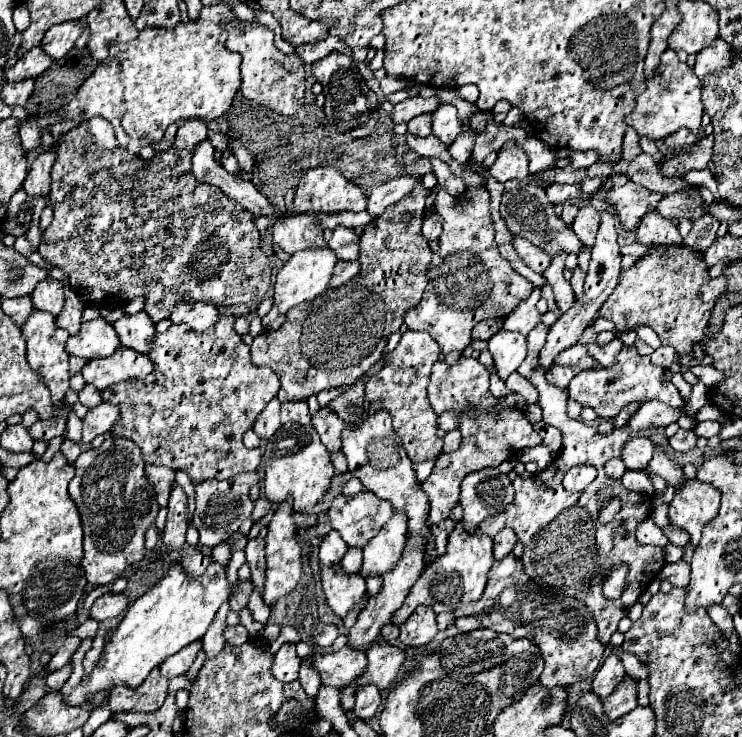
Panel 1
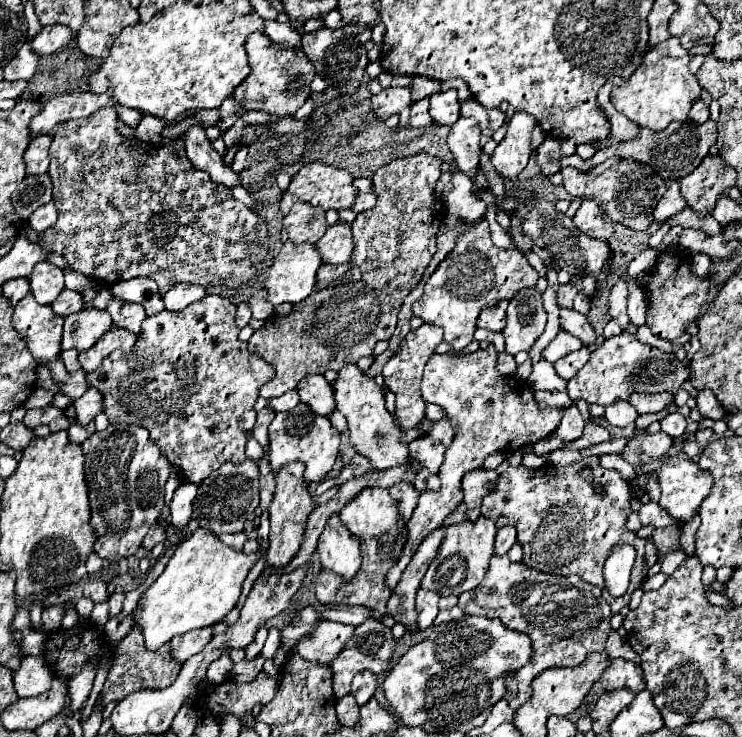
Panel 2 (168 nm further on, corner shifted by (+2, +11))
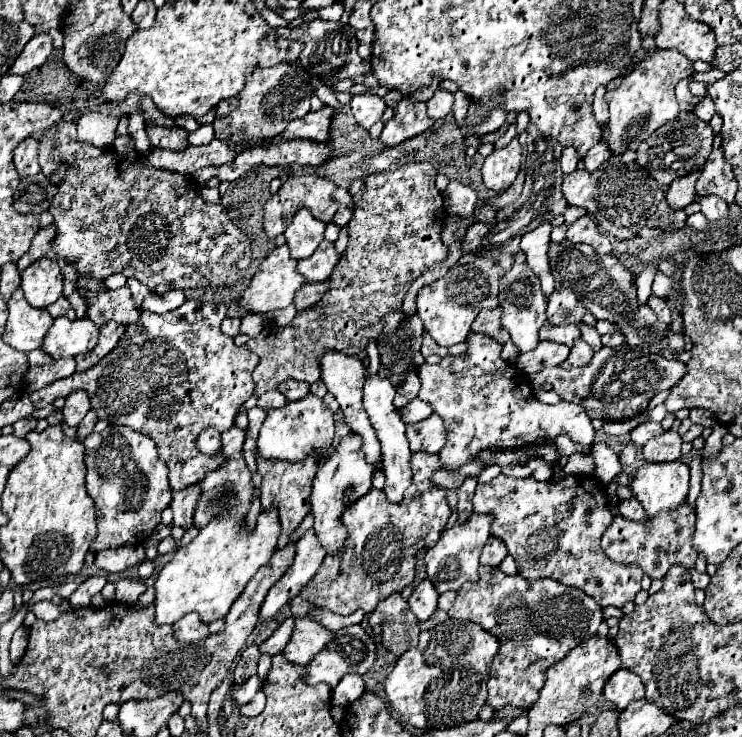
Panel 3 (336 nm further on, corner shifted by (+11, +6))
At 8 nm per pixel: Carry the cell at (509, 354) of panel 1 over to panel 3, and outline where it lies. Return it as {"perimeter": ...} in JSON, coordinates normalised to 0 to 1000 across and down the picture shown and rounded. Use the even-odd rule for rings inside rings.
{"perimeter":[[[699,336],[697,342],[691,342],[691,361],[686,369],[681,369],[681,374],[675,377],[675,388],[673,388],[673,410],[678,418],[678,429],[675,429],[675,442],[681,448],[686,448],[689,461],[694,464],[694,469],[702,478],[713,478],[726,467],[726,445],[732,442],[735,431],[735,418],[737,418],[737,404],[729,396],[729,385],[724,383],[724,374],[718,372],[718,366],[713,366],[710,355],[708,355],[708,345]]]}

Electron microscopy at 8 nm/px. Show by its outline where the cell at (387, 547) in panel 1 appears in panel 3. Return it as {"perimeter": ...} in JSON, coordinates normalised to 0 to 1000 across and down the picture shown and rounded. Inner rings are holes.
{"perimeter":[[[503,507],[492,513],[492,535],[489,535],[489,551],[497,562],[497,570],[508,586],[508,594],[513,600],[513,611],[516,611],[516,643],[522,646],[522,657],[519,657],[519,670],[524,681],[540,681],[543,678],[543,668],[554,659],[554,632],[551,632],[551,621],[554,621],[554,611],[551,611],[551,600],[546,594],[546,575],[540,573],[540,564],[535,559],[535,554],[530,551],[530,537],[532,537],[532,526],[524,521],[524,516],[511,513],[511,507]]]}

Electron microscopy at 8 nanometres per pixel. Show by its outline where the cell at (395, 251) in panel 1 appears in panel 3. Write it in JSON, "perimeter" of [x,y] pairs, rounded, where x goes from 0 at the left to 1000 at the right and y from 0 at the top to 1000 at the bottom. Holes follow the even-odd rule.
{"perimeter":[[[565,220],[532,233],[497,236],[470,252],[478,274],[476,296],[468,304],[470,331],[460,347],[465,355],[457,355],[443,374],[443,393],[422,418],[400,423],[387,442],[363,437],[346,459],[333,464],[333,472],[352,486],[341,505],[346,537],[389,513],[414,521],[430,516],[430,483],[438,475],[481,483],[497,461],[511,459],[516,429],[543,412],[554,383],[605,347],[594,328],[597,299],[589,288],[600,288],[600,282],[586,242],[584,223]]]}

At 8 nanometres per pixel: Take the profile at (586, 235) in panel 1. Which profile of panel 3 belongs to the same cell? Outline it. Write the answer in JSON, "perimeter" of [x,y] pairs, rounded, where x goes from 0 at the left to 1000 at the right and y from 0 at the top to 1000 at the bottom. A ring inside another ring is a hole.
{"perimeter":[[[786,293],[780,296],[775,304],[770,304],[764,309],[764,326],[772,328],[772,331],[794,331],[802,336],[805,345],[821,345],[823,342],[823,328],[818,320],[813,320],[802,301],[794,296],[794,293]]]}

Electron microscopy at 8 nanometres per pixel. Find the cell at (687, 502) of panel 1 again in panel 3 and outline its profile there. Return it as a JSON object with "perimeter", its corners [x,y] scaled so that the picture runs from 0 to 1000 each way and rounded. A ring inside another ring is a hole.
{"perimeter":[[[864,627],[850,654],[853,673],[875,700],[915,687],[929,668],[929,632],[920,627]]]}

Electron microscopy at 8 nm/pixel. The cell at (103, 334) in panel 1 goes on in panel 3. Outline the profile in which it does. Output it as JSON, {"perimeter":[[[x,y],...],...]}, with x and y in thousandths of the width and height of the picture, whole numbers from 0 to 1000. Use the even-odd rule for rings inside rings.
{"perimeter":[[[88,429],[74,431],[66,453],[55,469],[61,480],[69,486],[90,486],[104,483],[109,478],[120,478],[128,472],[133,456],[133,445],[120,434],[93,434]]]}

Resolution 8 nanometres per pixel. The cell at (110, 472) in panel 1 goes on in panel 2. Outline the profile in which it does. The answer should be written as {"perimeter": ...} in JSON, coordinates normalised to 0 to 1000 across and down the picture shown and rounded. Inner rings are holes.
{"perimeter":[[[146,577],[140,585],[127,588],[121,596],[111,601],[111,612],[116,620],[113,628],[113,645],[116,645],[116,661],[121,674],[121,691],[124,704],[121,715],[129,720],[129,737],[127,750],[137,756],[140,761],[154,761],[156,756],[178,756],[189,739],[199,718],[210,710],[218,688],[221,688],[221,655],[229,645],[229,626],[213,612],[213,604],[202,598],[199,582],[183,579],[183,577]]]}

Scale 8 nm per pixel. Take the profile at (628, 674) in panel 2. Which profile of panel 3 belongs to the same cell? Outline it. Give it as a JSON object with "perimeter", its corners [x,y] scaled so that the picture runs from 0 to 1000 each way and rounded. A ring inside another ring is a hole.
{"perimeter":[[[837,906],[818,923],[813,942],[837,966],[837,963],[842,963],[842,958],[848,953],[864,950],[869,944],[869,934],[867,934],[864,920],[858,920],[858,915]]]}

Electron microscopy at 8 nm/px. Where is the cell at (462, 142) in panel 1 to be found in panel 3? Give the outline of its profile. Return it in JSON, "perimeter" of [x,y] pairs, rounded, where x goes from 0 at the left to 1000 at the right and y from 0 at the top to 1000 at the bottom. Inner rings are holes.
{"perimeter":[[[683,342],[646,350],[637,345],[624,345],[619,355],[594,380],[565,393],[562,429],[570,434],[573,448],[592,469],[605,472],[619,464],[627,464],[643,426],[654,418],[667,418],[673,412],[670,410],[673,380],[689,364],[689,358],[691,347]]]}

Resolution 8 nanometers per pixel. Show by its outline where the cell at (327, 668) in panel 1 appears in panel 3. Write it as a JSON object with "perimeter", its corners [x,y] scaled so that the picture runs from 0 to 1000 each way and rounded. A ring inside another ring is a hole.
{"perimeter":[[[416,836],[398,841],[398,855],[384,874],[381,890],[395,898],[411,904],[422,896],[427,885],[433,885],[449,868],[449,858],[435,852],[433,847],[422,844]]]}

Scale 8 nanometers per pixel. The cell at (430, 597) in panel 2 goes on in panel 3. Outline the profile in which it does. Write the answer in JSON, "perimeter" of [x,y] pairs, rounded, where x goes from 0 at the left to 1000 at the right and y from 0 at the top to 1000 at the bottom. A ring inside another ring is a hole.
{"perimeter":[[[573,784],[565,795],[559,795],[554,811],[551,811],[551,825],[562,836],[565,844],[573,844],[586,828],[589,828],[589,801],[578,784]]]}

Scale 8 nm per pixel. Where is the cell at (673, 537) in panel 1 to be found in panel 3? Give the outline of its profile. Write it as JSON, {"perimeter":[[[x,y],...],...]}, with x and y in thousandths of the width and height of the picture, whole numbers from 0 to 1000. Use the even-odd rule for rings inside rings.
{"perimeter":[[[856,676],[837,678],[837,684],[834,684],[834,697],[842,700],[842,703],[848,703],[848,706],[856,706],[856,708],[864,708],[864,706],[872,703],[867,687],[864,687]]]}

